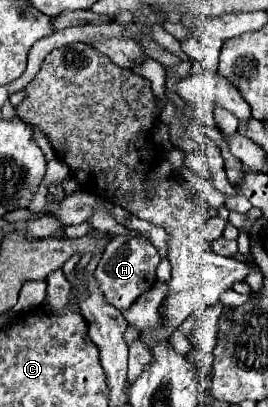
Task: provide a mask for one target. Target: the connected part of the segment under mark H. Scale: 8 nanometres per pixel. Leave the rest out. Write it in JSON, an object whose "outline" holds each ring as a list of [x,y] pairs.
{"outline":[[[115,236],[105,246],[105,252],[103,252],[93,276],[99,284],[99,290],[105,296],[105,300],[111,306],[115,306],[117,310],[125,312],[135,304],[135,300],[143,292],[147,292],[155,284],[155,280],[157,280],[155,270],[157,270],[159,262],[161,262],[161,256],[149,240],[133,238],[133,236]]]}

